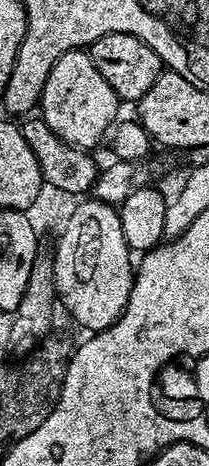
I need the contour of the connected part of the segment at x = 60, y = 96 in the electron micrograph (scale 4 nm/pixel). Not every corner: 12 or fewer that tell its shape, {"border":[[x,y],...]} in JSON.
{"border":[[87,51],[62,54],[38,108],[53,134],[103,133],[118,97]]}

